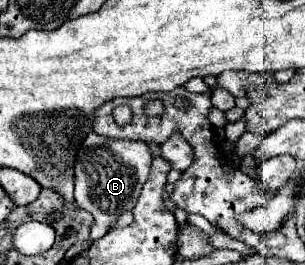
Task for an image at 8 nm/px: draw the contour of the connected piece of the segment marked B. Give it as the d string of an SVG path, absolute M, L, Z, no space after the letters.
M96 132L88 134L76 156L74 200L82 210L90 212L96 218L96 224L92 226L92 234L90 234L92 242L102 238L110 230L110 224L116 222L120 214L136 206L140 190L148 178L150 164L152 164L150 146L142 140L136 142L116 140L116 138L100 136Z

